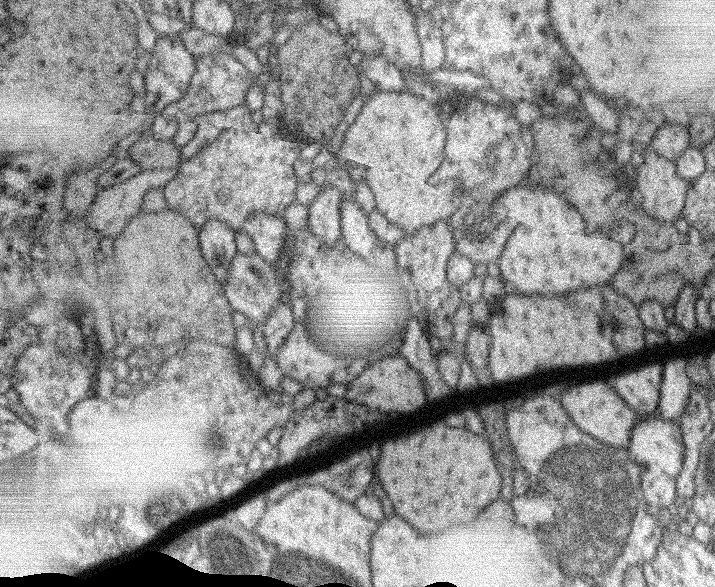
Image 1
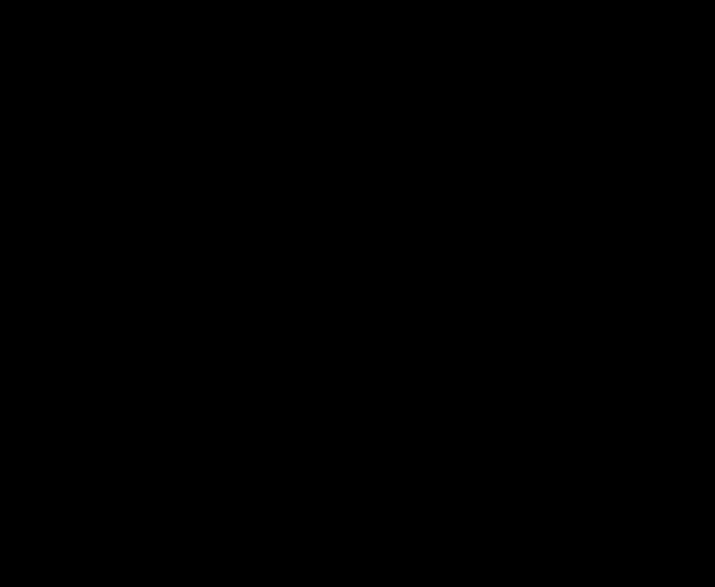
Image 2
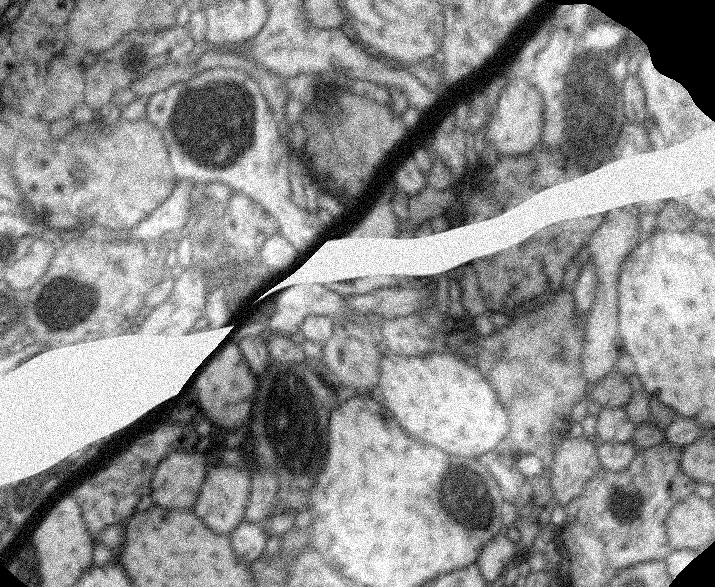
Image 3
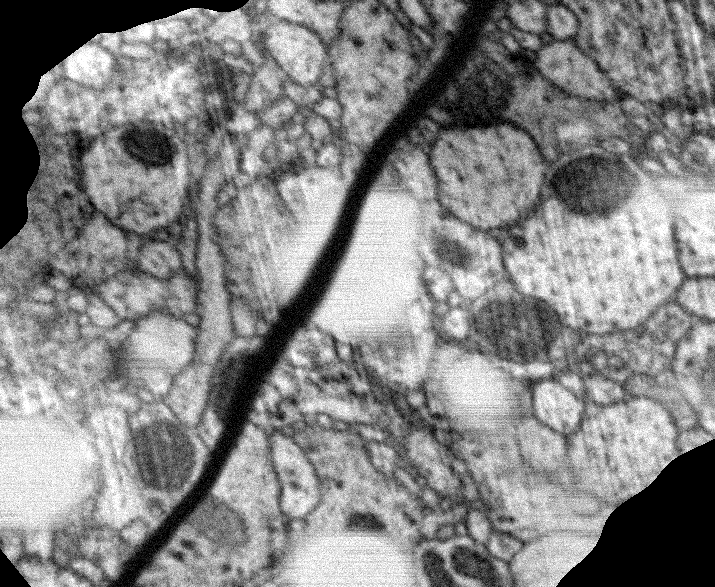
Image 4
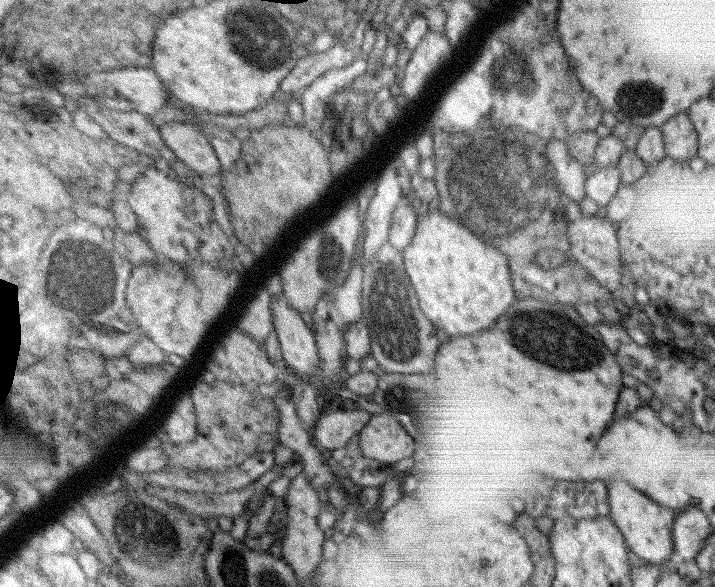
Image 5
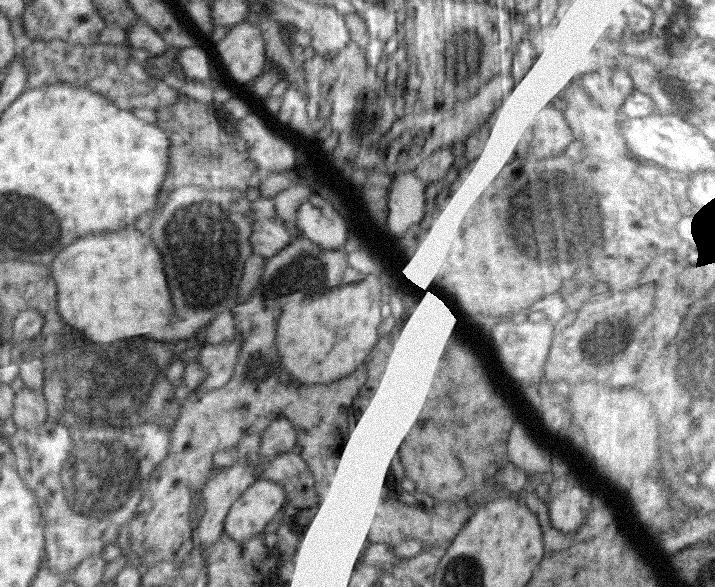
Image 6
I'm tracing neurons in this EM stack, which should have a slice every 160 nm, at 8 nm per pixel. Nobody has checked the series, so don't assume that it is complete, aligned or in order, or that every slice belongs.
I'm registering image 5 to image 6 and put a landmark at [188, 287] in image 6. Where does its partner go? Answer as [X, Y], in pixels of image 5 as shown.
[395, 280]

